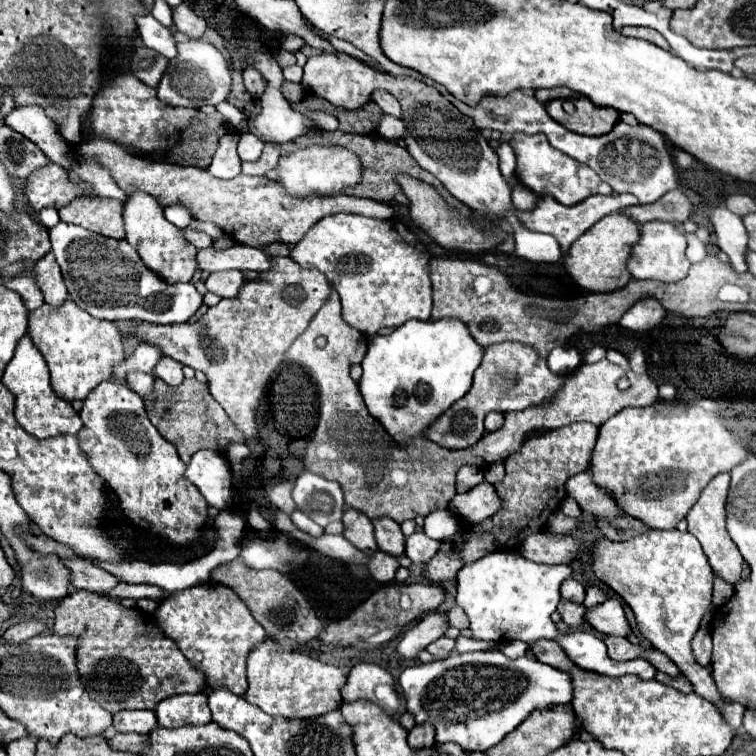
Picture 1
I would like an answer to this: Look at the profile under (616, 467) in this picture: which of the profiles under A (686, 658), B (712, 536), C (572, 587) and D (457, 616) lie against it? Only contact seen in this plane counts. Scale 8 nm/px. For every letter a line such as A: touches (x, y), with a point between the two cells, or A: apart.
A: touches (663, 530)
B: touches (701, 492)
C: apart
D: apart

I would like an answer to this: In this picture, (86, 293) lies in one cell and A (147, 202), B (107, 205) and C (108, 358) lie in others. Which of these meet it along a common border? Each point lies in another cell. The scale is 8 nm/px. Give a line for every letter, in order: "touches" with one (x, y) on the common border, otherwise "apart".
A: touches (149, 267)
B: touches (91, 231)
C: touches (88, 312)

